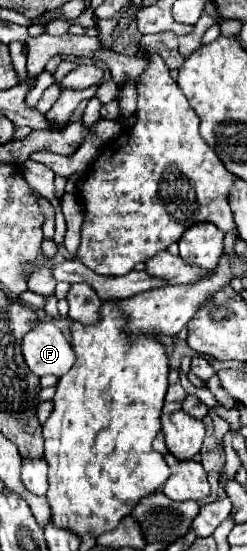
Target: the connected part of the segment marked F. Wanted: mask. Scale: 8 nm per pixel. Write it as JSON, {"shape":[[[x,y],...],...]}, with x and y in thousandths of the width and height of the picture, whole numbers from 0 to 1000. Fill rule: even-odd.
{"shape":[[[202,583],[154,586],[89,619],[89,644],[121,673],[154,684],[275,677],[308,655],[308,641],[259,604]]]}

